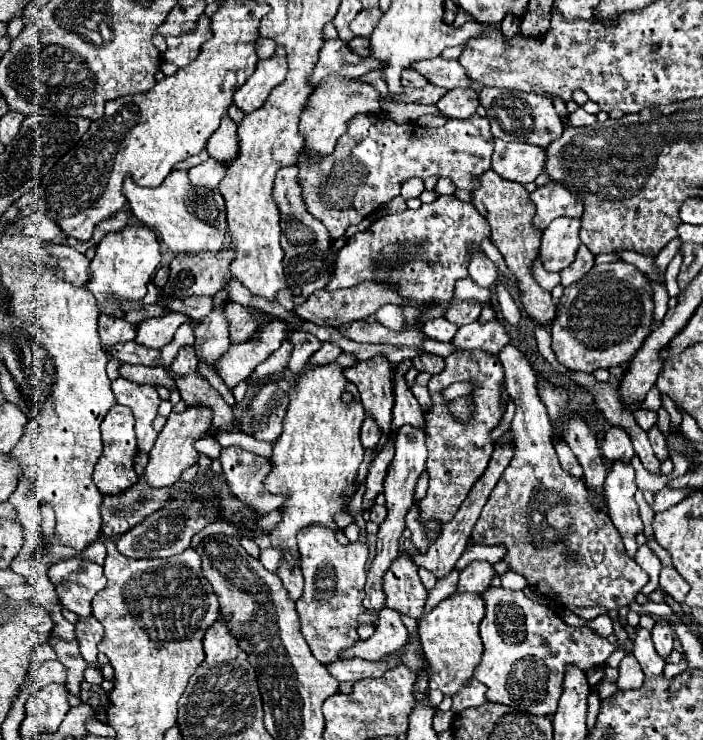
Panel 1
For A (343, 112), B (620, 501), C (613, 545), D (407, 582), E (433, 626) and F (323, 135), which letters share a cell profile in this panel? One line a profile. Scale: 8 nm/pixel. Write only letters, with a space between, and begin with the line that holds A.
A F
B
C
D
E

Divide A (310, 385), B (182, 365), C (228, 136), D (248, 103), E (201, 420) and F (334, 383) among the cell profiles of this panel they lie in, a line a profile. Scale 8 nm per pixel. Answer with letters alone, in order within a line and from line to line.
A F
B
C
D
E

